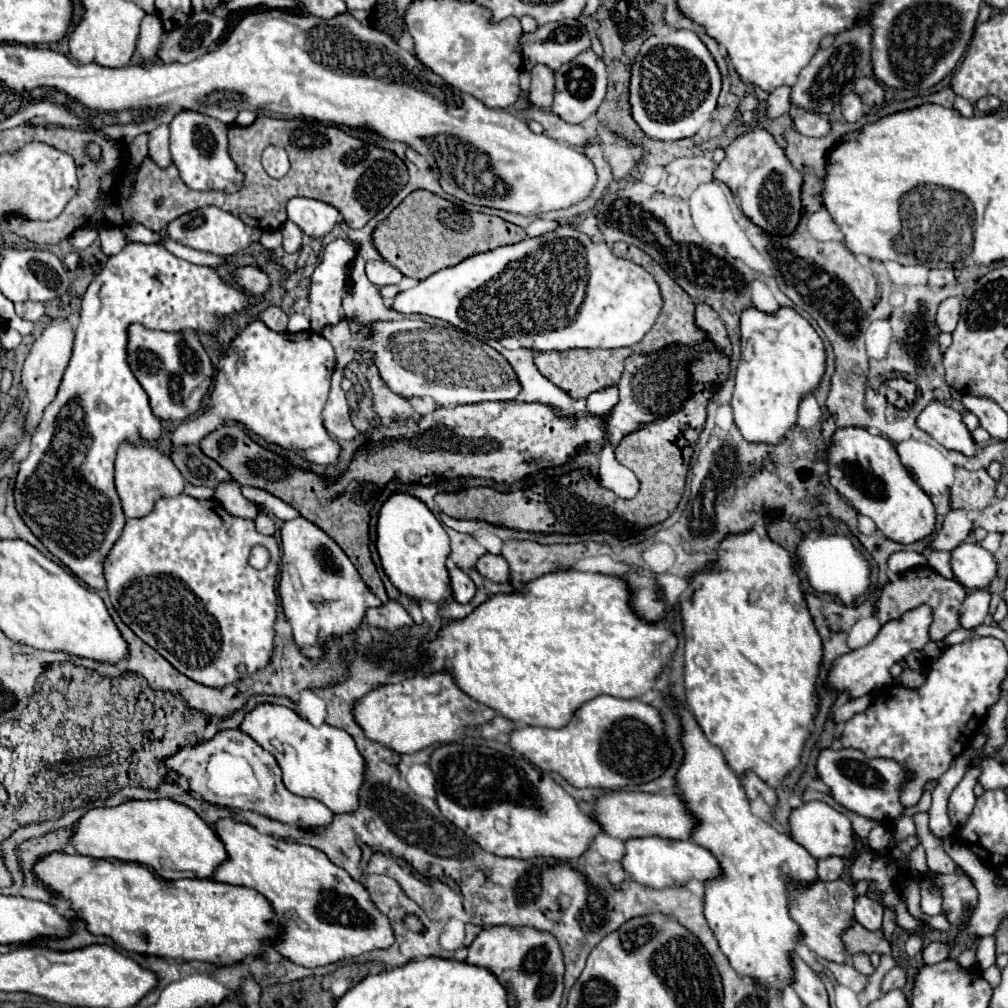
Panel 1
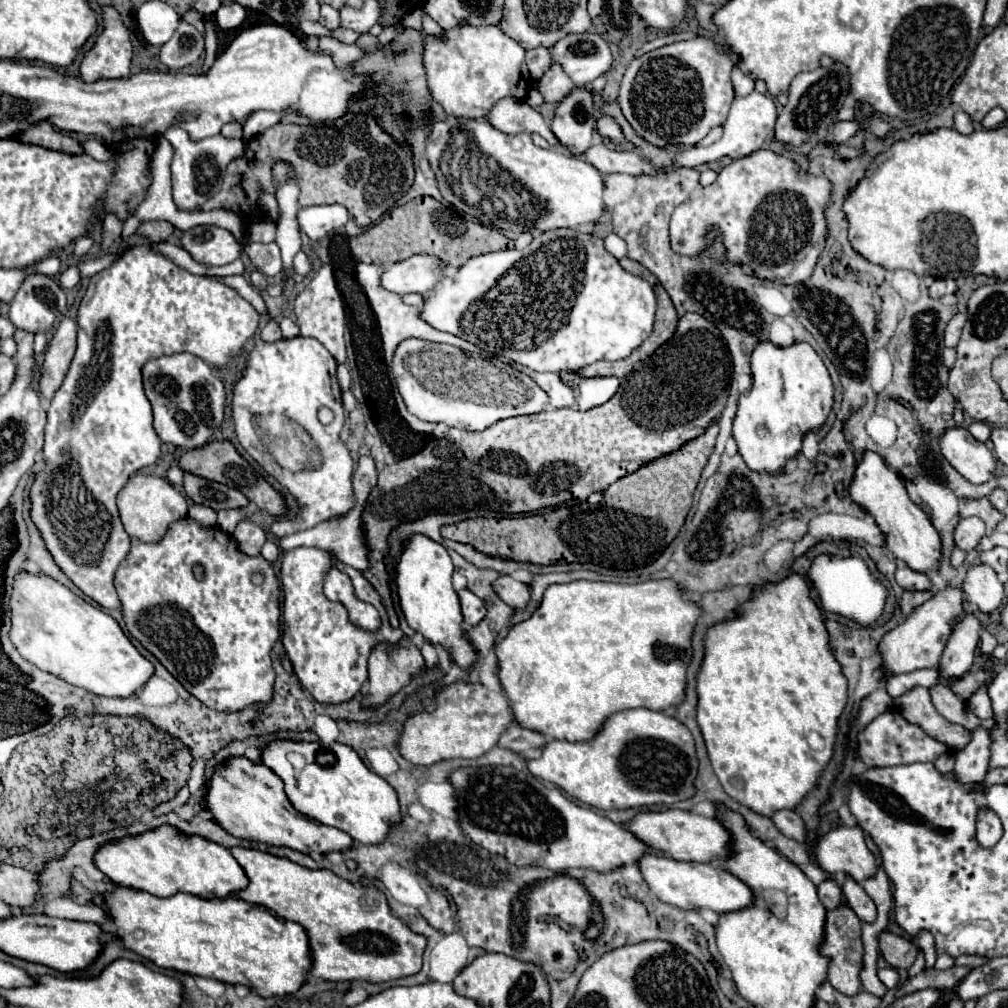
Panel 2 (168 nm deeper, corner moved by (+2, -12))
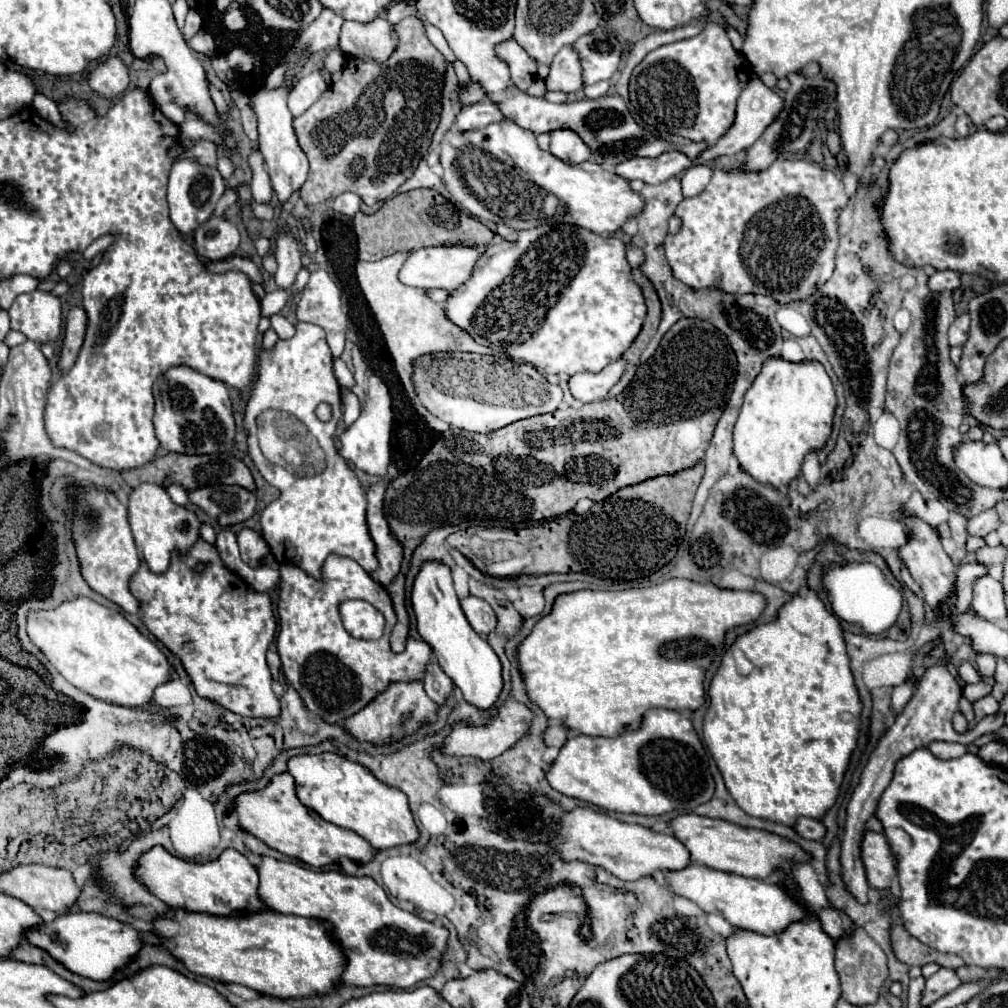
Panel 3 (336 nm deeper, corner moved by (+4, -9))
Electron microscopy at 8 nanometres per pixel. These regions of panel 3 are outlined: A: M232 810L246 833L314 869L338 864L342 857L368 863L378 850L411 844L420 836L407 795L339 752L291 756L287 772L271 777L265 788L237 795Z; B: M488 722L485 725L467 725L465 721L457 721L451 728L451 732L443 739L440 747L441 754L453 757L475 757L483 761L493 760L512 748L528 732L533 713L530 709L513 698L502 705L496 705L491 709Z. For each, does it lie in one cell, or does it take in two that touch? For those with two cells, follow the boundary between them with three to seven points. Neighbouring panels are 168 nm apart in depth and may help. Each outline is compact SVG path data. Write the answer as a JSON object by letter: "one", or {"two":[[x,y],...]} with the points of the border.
{"A":{"two":[[287,771],[294,781],[296,797],[305,806],[325,820],[353,830],[377,850]]},"B":"one"}

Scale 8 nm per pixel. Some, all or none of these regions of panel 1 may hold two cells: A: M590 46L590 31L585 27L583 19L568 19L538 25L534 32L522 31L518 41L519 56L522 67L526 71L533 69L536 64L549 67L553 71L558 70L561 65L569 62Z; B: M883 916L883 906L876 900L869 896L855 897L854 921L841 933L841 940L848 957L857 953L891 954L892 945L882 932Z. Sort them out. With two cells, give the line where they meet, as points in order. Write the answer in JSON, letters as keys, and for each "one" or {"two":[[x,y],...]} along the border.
{"A":"one","B":{"two":[[854,921],[871,931],[881,931]]}}

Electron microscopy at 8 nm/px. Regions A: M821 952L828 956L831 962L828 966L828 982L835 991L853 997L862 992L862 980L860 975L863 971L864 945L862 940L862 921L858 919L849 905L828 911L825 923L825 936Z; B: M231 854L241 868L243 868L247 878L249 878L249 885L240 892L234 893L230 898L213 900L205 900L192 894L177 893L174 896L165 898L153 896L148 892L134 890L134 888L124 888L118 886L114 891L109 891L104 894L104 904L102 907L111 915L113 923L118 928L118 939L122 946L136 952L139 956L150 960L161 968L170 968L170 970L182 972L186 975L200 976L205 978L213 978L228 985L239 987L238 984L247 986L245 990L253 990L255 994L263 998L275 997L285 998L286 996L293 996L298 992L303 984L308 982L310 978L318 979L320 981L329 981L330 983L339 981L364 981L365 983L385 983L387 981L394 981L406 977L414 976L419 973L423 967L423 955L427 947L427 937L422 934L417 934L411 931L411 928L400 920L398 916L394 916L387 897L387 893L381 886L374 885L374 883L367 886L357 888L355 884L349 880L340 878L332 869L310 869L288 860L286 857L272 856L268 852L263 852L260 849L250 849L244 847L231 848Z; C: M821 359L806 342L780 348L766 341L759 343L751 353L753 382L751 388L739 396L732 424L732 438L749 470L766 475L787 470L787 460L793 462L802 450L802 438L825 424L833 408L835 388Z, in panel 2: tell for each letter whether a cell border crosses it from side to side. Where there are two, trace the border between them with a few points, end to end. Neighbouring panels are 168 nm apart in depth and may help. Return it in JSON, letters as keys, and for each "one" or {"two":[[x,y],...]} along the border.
{"A":"one","B":{"two":[[233,896],[262,905],[284,919],[297,921],[305,929],[311,954],[309,978]]},"C":"one"}

